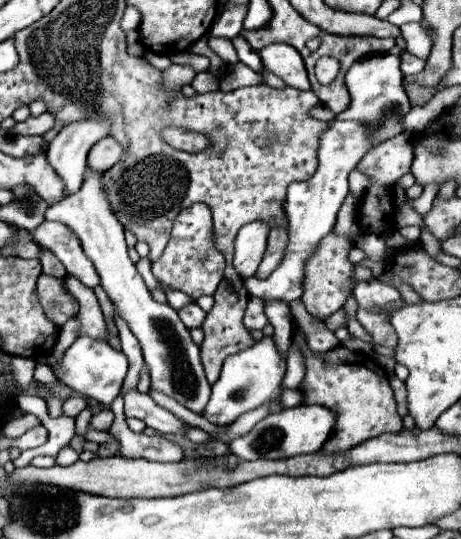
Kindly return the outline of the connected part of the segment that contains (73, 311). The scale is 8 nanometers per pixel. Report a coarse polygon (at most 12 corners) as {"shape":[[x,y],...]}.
{"shape":[[41,274],[37,282],[45,316],[59,328],[77,316],[79,304],[61,280]]}

